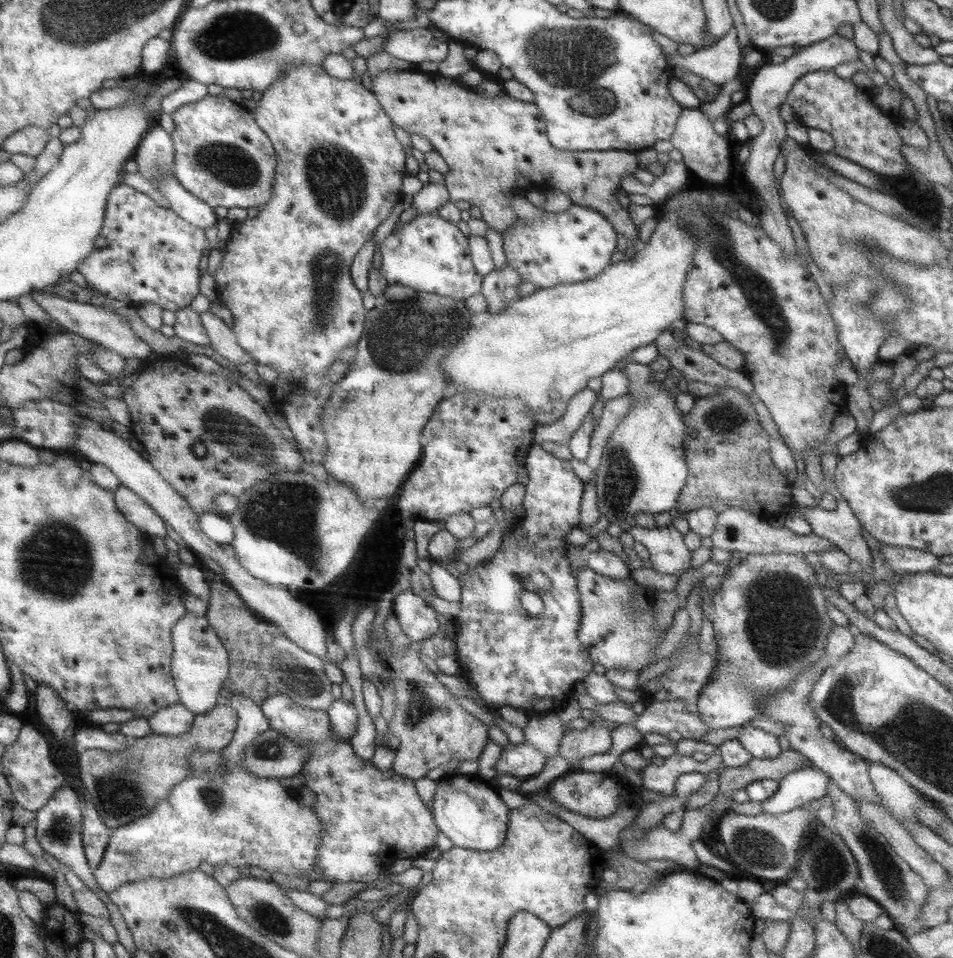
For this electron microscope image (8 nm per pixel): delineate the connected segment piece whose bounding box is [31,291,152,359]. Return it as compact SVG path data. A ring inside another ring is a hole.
M31 291L31 293L34 300L45 310L46 315L52 317L65 329L79 334L83 339L86 338L87 340L91 340L91 342L97 342L105 346L108 350L122 356L122 358L134 357L141 359L148 356L150 351L152 351L150 346L134 333L133 328L130 327L126 318L122 317L120 313L94 304L71 299L67 300L57 294L50 294L43 291Z

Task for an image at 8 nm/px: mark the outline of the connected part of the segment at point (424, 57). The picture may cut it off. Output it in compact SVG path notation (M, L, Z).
M428 27L412 30L409 30L408 28L403 30L396 28L390 33L390 36L385 42L384 49L382 50L385 50L388 54L396 57L397 59L408 61L411 64L416 64L416 66L424 61L442 63L446 60L446 56L448 56L449 52L447 40Z

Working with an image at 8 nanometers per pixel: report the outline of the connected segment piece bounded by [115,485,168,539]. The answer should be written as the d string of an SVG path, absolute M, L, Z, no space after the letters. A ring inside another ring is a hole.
M120 485L115 490L115 503L120 512L136 528L147 533L151 538L168 537L166 523L159 514L141 497L138 496L131 488Z

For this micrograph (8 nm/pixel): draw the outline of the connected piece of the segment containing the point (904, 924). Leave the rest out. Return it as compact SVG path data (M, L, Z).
M832 779L827 784L827 795L833 800L835 815L833 816L835 831L843 838L852 856L856 859L860 878L858 886L863 894L876 900L890 919L895 929L906 936L926 932L928 926L920 926L918 917L928 897L928 888L922 877L918 876L903 858L900 858L887 840L877 833L871 824L859 813L857 802L846 794Z

